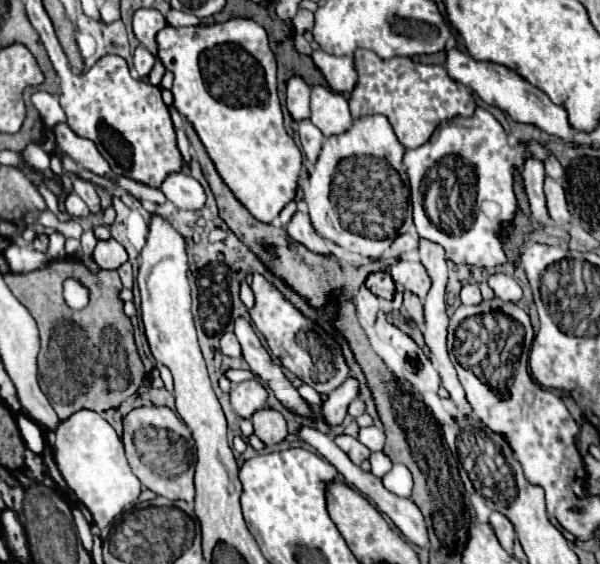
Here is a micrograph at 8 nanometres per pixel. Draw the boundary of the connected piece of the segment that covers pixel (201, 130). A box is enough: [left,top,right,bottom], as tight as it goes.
[155,19,301,223]

